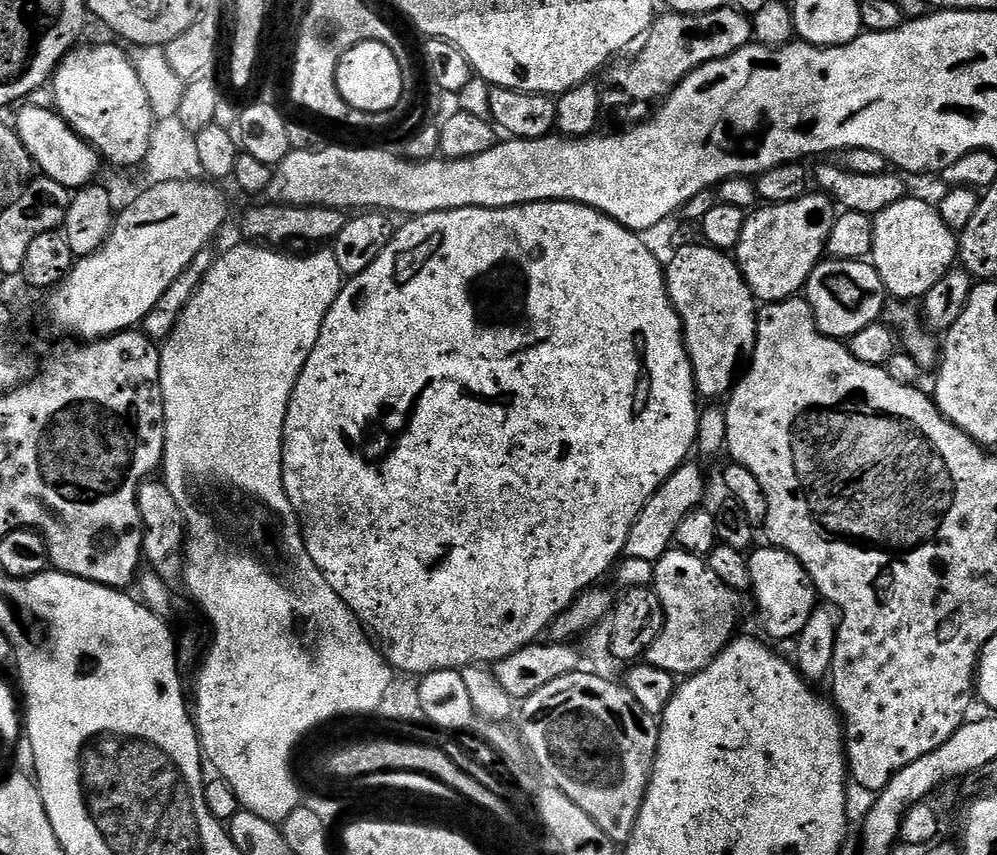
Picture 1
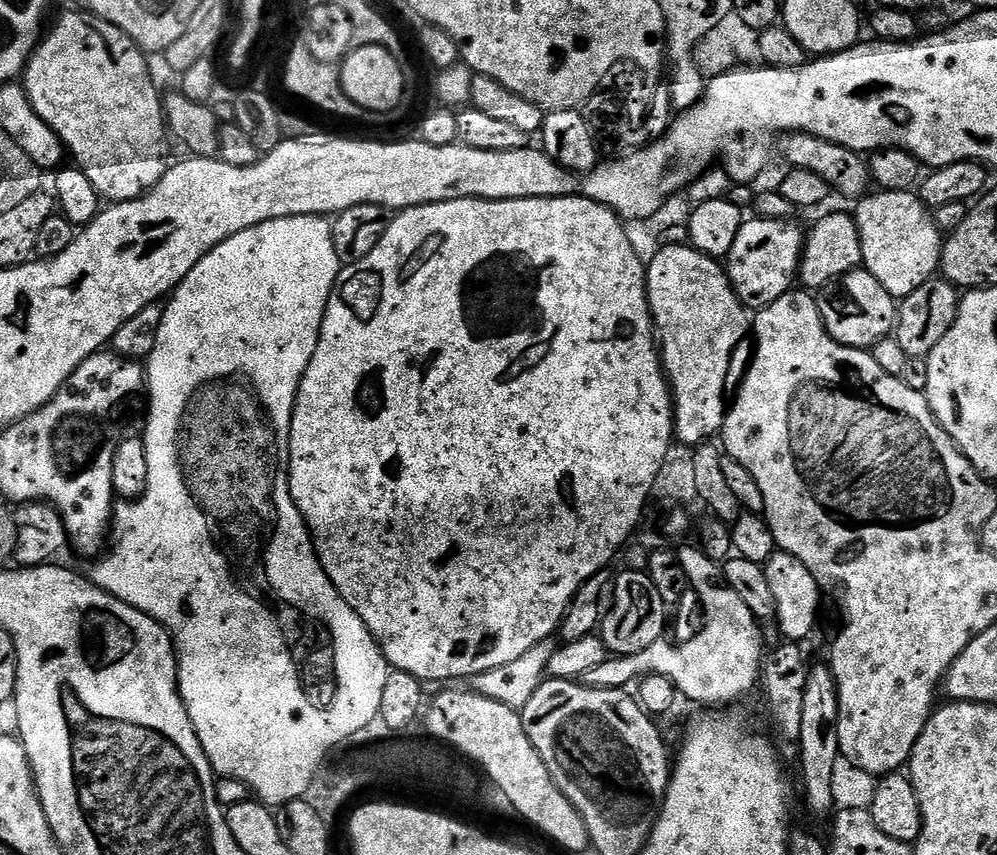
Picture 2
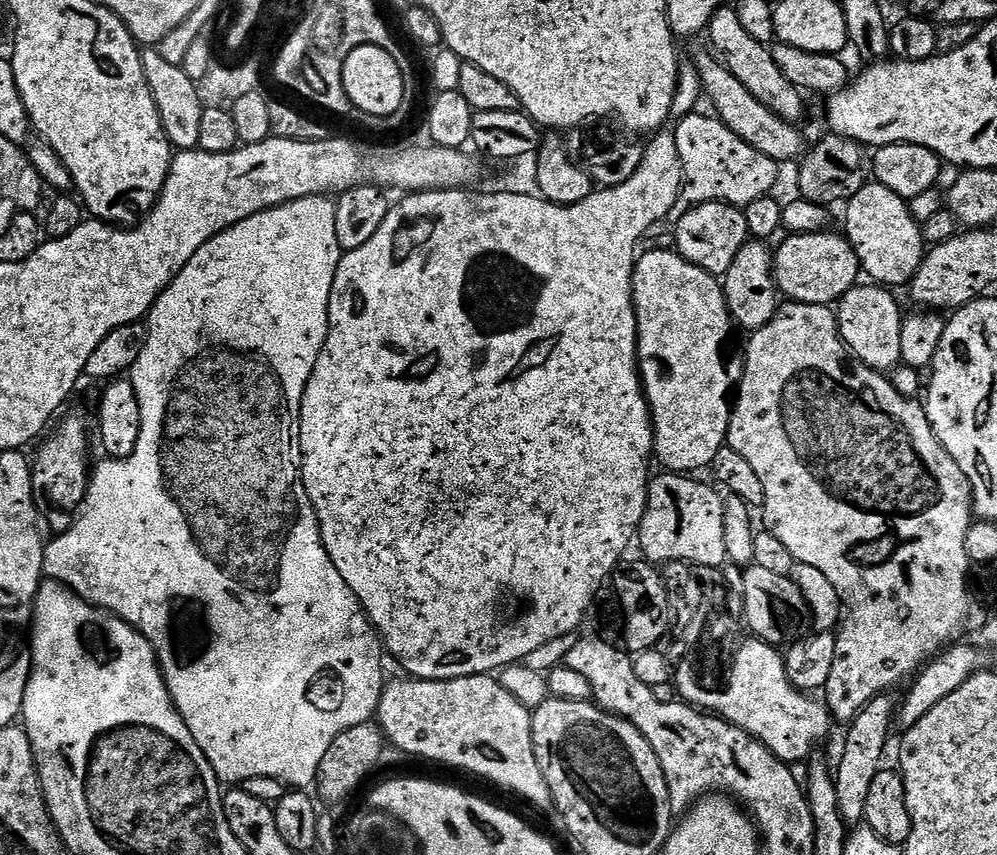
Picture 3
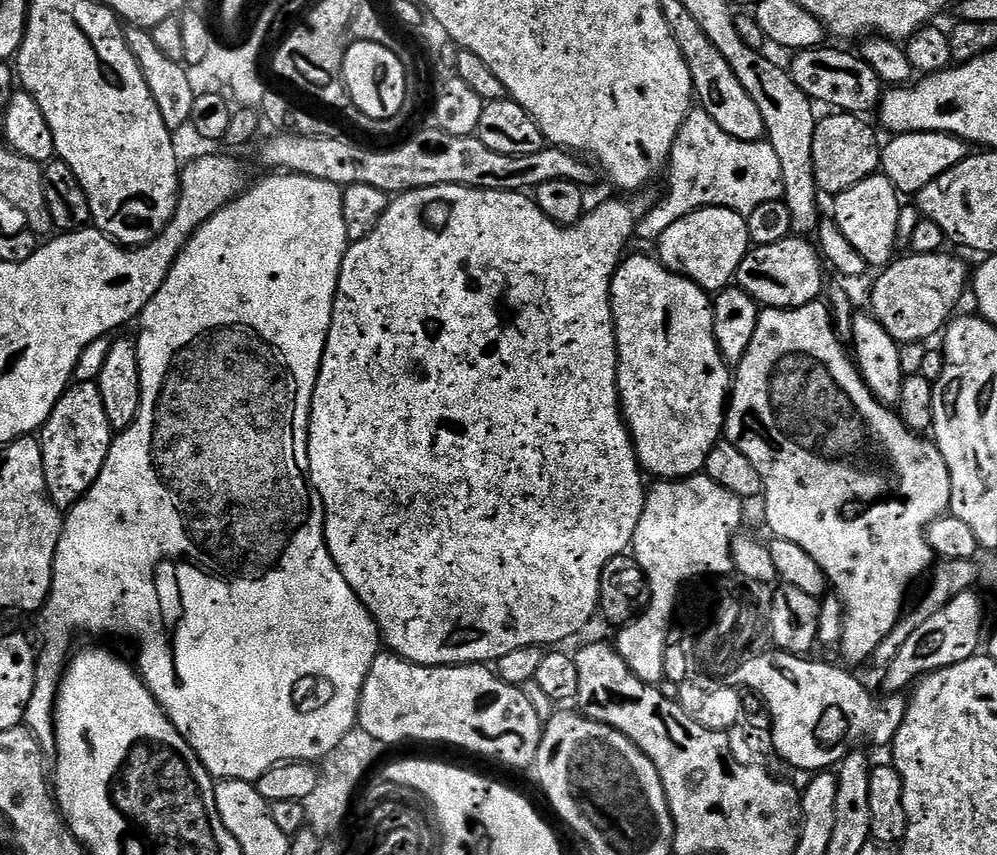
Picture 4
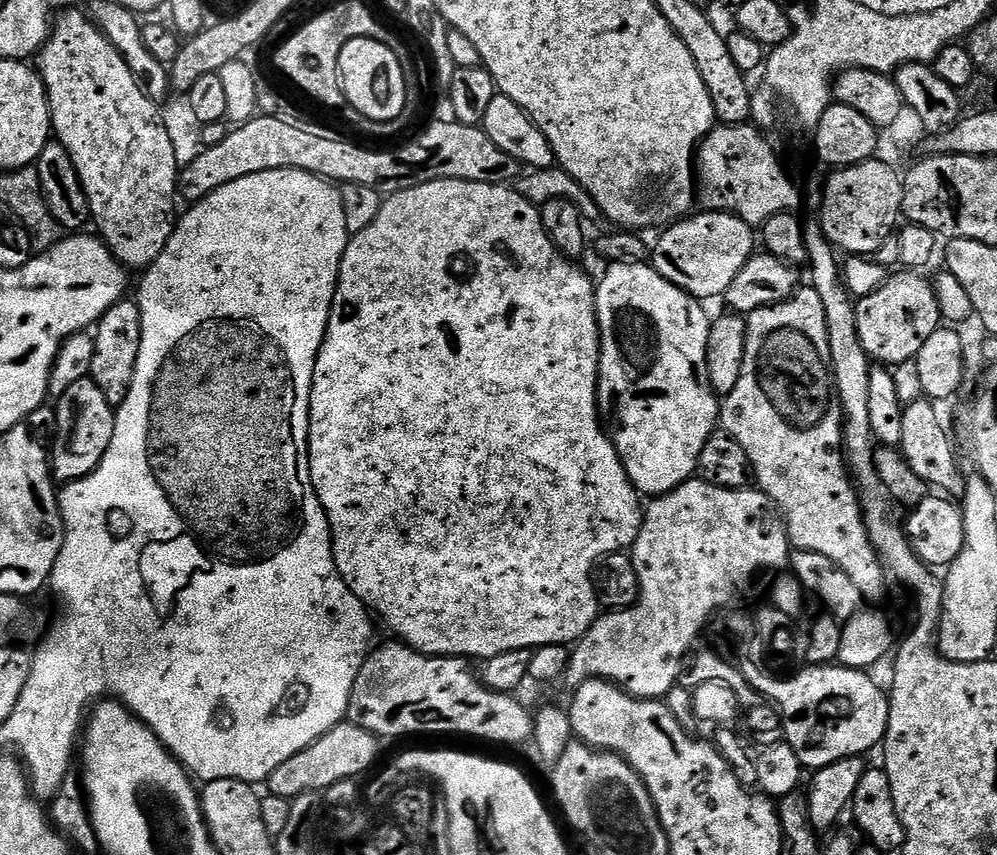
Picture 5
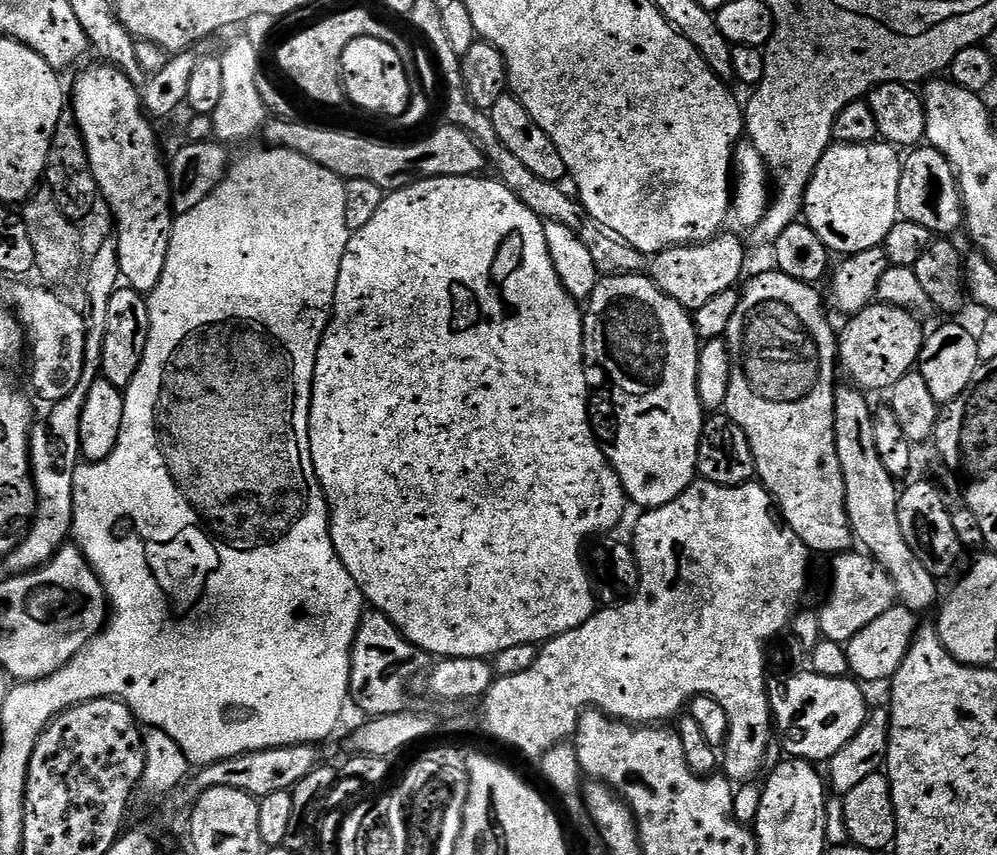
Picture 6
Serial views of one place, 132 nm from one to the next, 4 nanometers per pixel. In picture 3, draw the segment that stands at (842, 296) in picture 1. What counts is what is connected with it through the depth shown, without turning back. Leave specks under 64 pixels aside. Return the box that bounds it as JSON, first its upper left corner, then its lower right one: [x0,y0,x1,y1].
[835,282,904,373]

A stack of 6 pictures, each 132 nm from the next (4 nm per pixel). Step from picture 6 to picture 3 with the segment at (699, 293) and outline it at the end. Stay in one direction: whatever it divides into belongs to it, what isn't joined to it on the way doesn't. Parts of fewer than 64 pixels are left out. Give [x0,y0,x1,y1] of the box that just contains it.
[674,203,750,278]

